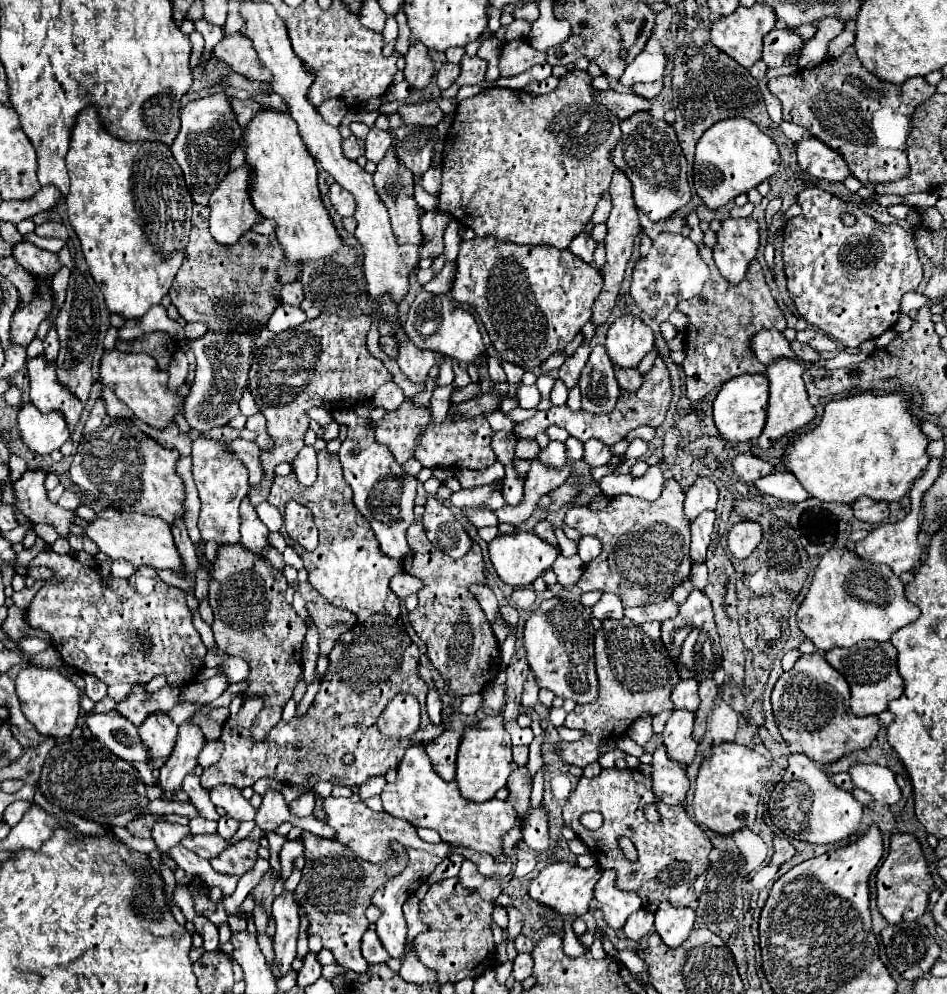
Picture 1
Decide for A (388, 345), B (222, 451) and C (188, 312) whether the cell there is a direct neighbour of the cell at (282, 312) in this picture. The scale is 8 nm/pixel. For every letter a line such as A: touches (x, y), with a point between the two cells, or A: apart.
A: apart
B: apart
C: touches (274, 310)

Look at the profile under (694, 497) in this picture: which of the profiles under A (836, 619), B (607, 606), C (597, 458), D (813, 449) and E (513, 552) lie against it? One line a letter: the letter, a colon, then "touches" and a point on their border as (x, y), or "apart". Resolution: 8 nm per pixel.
A: apart
B: apart
C: apart
D: apart
E: apart

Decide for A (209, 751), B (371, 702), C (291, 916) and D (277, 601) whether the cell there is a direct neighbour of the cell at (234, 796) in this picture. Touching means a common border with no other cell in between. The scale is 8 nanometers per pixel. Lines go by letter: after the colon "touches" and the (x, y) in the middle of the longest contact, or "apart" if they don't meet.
A: apart
B: touches (226, 784)
C: apart
D: apart

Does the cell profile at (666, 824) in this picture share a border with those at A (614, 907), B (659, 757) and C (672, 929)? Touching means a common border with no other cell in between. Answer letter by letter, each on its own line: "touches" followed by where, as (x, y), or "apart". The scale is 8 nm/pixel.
A: touches (623, 890)
B: touches (659, 798)
C: touches (671, 905)

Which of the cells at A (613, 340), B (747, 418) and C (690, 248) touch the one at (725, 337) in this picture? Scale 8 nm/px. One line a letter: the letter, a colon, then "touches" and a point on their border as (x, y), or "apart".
A: apart
B: touches (738, 376)
C: touches (704, 283)

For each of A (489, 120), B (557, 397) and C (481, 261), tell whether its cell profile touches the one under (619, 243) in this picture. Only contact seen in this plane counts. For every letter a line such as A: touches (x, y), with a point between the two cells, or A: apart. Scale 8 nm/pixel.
A: touches (611, 179)
B: apart
C: touches (598, 293)

